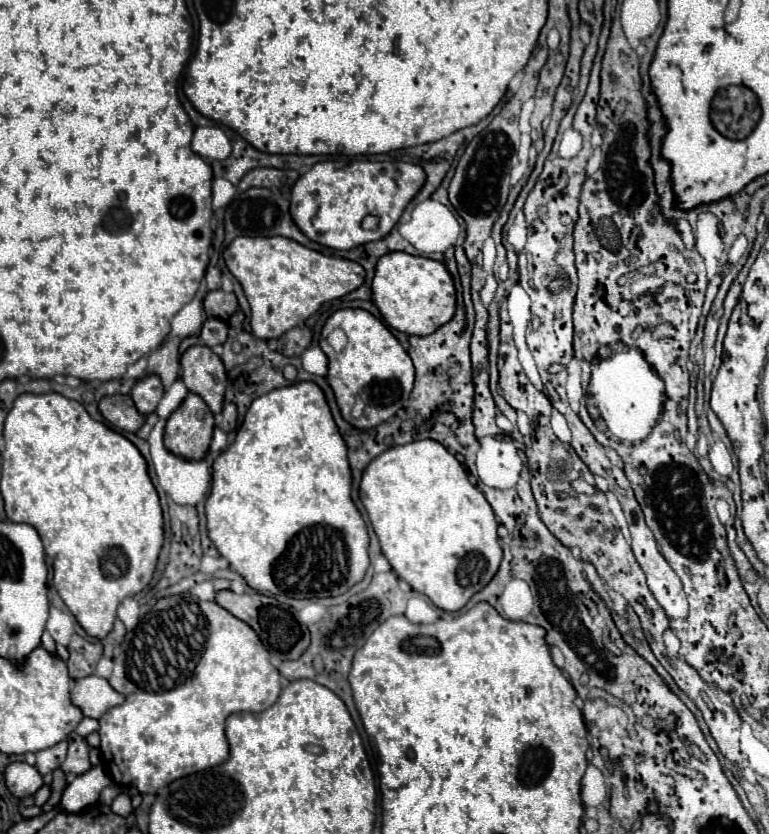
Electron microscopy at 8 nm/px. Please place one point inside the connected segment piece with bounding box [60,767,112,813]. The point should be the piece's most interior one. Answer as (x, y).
(84, 790)

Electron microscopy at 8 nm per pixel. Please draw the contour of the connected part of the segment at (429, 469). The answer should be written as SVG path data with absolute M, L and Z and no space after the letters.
M424 439L390 447L364 469L358 495L396 577L426 595L438 609L460 611L498 571L502 549L498 545L494 511L482 491L468 481L466 469L440 443Z

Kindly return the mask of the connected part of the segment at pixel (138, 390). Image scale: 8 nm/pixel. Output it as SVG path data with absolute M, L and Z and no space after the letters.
M148 375L148 377L140 379L132 387L132 393L130 395L132 395L134 405L136 405L136 409L138 409L140 415L154 413L156 407L158 407L158 401L164 395L164 387L160 383L160 377L158 375Z

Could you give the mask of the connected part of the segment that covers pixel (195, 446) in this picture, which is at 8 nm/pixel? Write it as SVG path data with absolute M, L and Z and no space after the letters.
M188 393L180 407L168 417L164 445L184 459L202 459L214 431L214 415L200 395Z

